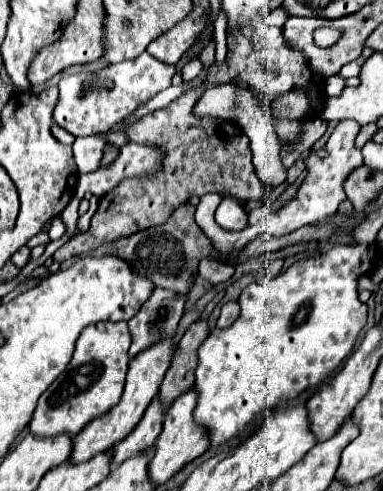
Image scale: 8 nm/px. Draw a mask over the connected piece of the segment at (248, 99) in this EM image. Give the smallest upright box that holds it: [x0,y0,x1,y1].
[193,85,287,187]

